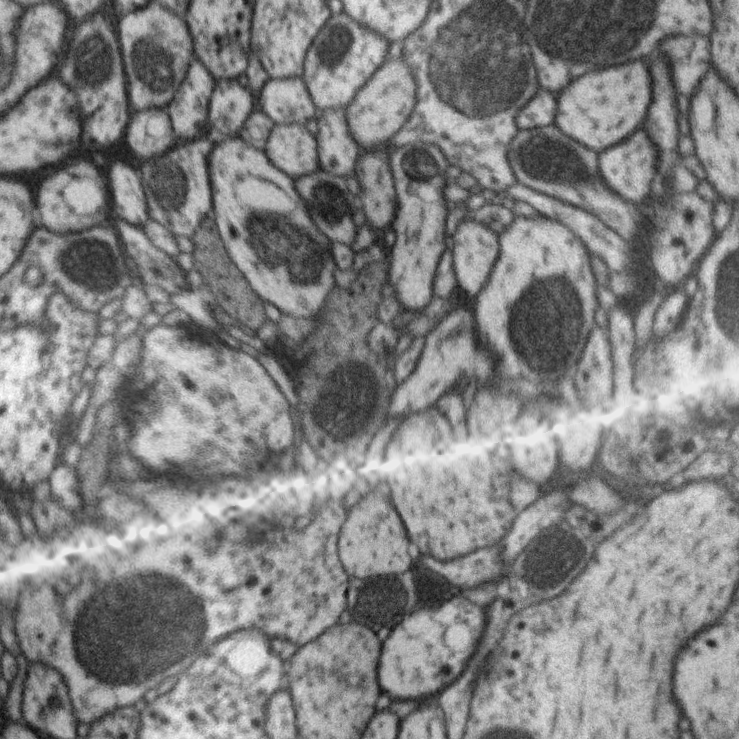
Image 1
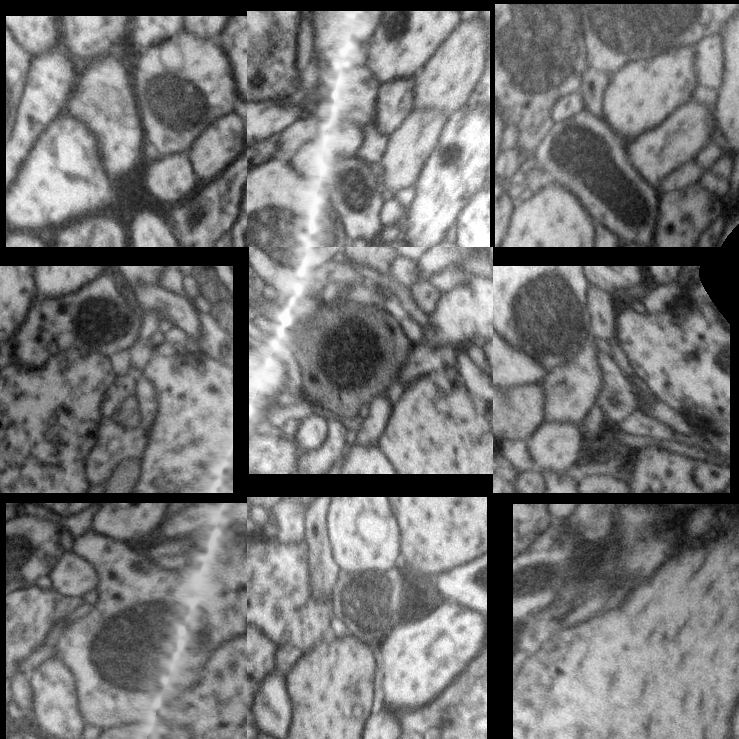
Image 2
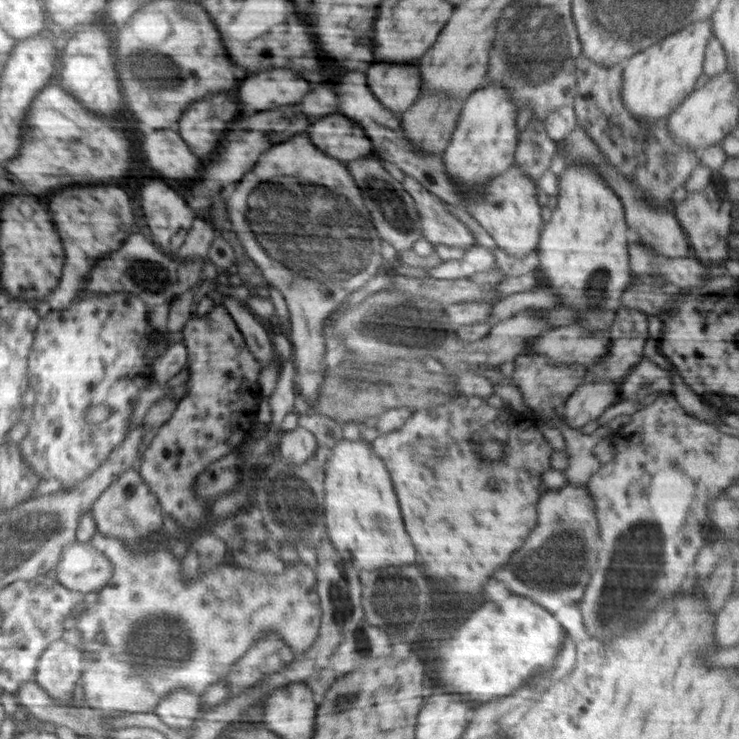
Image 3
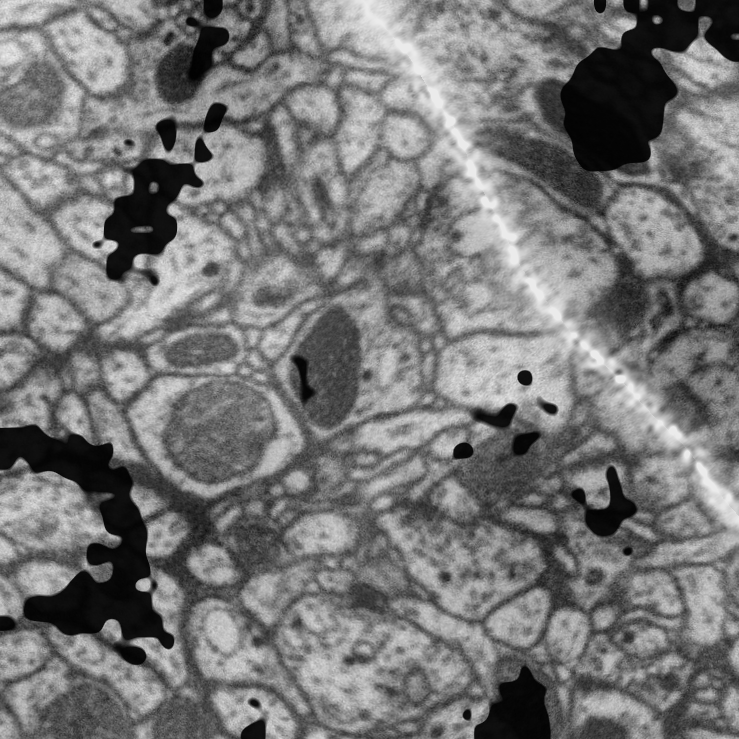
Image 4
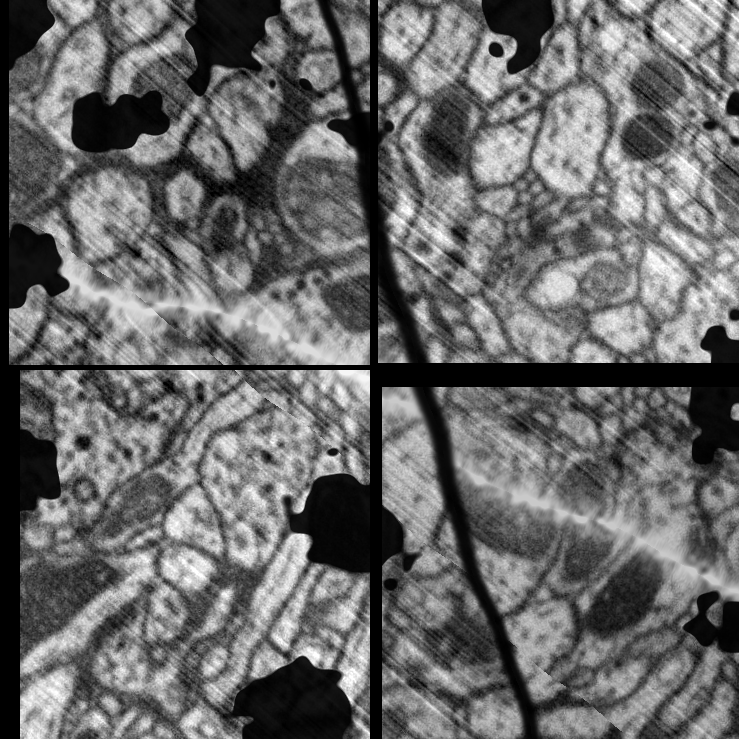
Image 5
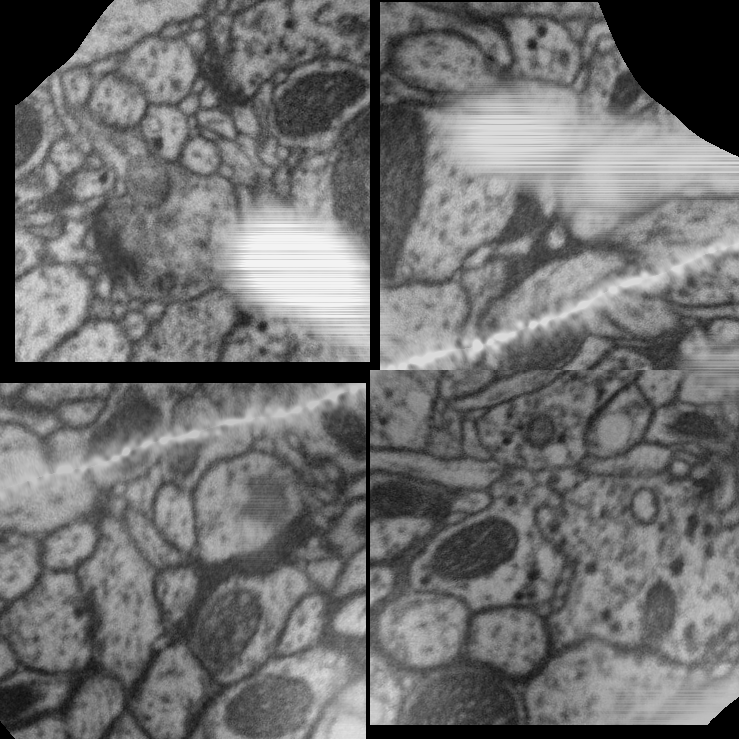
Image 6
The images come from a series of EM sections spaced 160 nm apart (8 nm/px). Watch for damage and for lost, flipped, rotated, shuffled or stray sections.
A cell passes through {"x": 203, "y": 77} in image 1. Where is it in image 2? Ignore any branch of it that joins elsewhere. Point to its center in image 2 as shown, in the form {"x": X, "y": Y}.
{"x": 222, "y": 144}

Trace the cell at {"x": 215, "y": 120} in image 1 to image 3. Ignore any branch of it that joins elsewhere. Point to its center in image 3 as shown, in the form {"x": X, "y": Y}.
{"x": 278, "y": 88}

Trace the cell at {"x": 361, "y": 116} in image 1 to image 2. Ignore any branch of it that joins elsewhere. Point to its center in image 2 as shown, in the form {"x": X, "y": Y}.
{"x": 448, "y": 79}

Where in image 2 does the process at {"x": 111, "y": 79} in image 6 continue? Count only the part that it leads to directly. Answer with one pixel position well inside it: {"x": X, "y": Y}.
{"x": 594, "y": 83}

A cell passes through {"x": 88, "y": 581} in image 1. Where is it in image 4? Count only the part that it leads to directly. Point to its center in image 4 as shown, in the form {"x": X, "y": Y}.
{"x": 606, "y": 573}

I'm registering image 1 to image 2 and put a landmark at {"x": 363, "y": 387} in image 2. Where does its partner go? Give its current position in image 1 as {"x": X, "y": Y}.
{"x": 368, "y": 439}

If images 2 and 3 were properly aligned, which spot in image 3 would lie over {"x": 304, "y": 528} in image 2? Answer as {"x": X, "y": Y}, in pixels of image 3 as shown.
{"x": 302, "y": 531}

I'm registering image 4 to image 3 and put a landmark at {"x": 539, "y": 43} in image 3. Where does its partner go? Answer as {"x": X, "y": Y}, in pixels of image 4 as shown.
{"x": 56, "y": 201}

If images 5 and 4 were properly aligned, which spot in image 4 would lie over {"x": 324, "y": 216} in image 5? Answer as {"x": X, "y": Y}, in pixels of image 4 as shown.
{"x": 236, "y": 433}

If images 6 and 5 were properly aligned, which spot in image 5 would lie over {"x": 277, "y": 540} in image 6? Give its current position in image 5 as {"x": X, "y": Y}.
{"x": 305, "y": 175}

